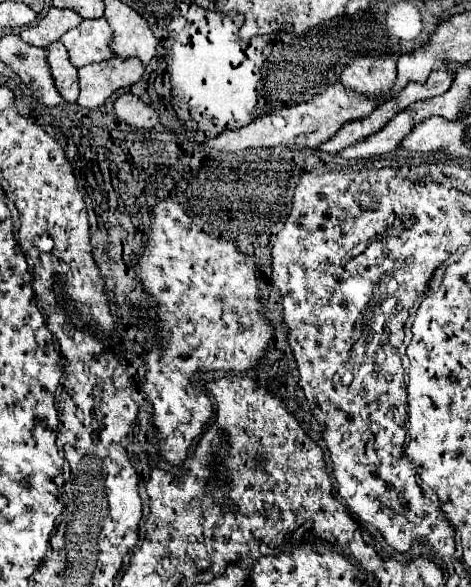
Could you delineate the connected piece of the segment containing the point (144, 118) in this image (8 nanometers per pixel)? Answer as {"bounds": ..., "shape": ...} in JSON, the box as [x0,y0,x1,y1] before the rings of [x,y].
{"bounds":[115,93,159,129],"shape":[[[125,93],[115,101],[115,113],[119,121],[137,127],[137,129],[153,129],[159,123],[159,115],[153,107],[143,103],[137,95]]]}

